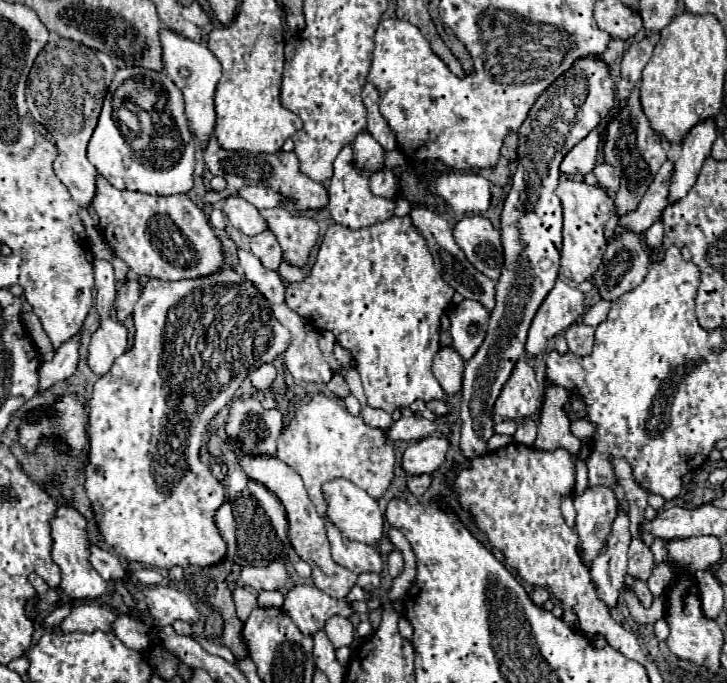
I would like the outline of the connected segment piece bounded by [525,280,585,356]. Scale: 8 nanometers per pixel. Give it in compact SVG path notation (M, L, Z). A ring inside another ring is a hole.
M557 280L553 290L547 294L545 302L531 322L525 352L535 356L545 350L545 344L555 334L567 330L585 314L585 294L579 288L567 286L563 280Z

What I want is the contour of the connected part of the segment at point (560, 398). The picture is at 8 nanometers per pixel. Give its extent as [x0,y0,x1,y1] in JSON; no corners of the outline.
[535,382,581,456]

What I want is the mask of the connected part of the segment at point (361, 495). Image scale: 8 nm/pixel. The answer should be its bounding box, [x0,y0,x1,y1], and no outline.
[323,480,383,546]

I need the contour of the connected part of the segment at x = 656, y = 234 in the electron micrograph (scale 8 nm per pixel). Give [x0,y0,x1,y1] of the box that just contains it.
[645,222,663,248]

